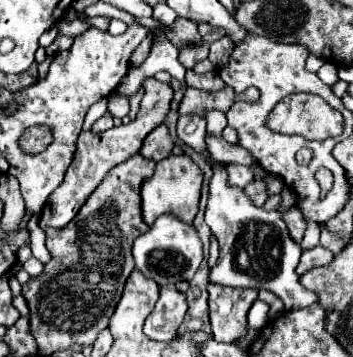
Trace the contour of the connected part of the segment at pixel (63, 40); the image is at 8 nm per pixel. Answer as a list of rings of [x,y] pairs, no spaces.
[[[58,35],[54,42],[47,48],[47,55],[54,56],[57,52],[70,48],[72,43],[72,37]]]

